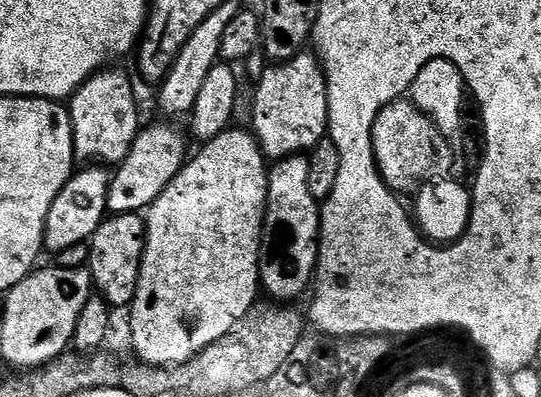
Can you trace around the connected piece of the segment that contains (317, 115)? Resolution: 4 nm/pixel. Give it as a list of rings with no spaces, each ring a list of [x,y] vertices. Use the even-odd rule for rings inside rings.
[[[302,53],[284,63],[268,66],[254,89],[253,134],[268,160],[310,153],[321,140],[328,138],[327,76],[314,54]]]

